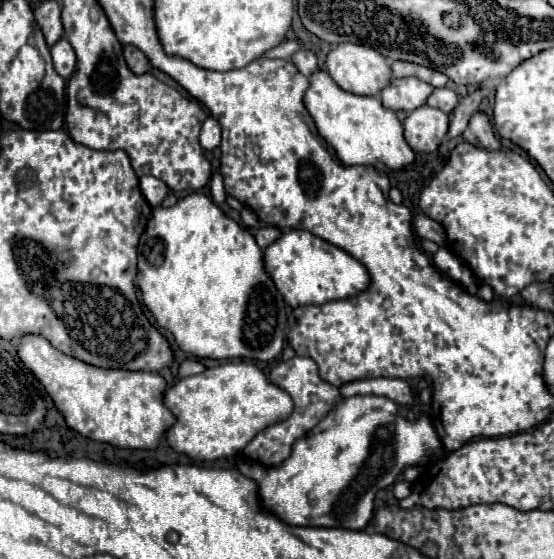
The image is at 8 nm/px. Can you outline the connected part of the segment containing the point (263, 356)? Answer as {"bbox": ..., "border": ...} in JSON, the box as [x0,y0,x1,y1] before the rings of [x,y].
{"bbox":[138,193,286,361],"border":[[[190,193],[172,207],[158,205],[152,209],[152,217],[150,217],[150,221],[140,237],[140,245],[138,245],[138,287],[142,291],[142,299],[144,299],[146,307],[152,311],[152,315],[160,323],[160,327],[168,329],[174,335],[178,347],[186,353],[192,353],[196,357],[206,357],[206,359],[244,357],[244,359],[252,359],[252,361],[270,361],[270,359],[278,357],[280,351],[284,349],[284,343],[286,343],[286,303],[284,303],[282,295],[278,293],[278,289],[274,287],[274,281],[270,279],[270,275],[264,269],[262,249],[256,245],[256,239],[250,235],[250,231],[240,227],[234,219],[226,217],[216,207],[216,203],[210,197],[206,197],[204,193]]]}

